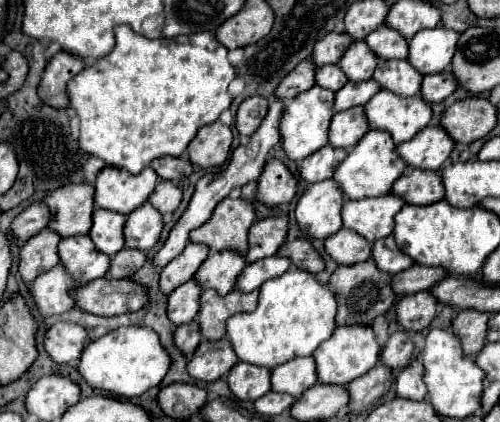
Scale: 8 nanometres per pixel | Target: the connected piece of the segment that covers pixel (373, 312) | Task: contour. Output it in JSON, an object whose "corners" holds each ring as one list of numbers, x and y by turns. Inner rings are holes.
{"corners":[[372,260,358,262,354,266,338,266,330,276,328,288,338,300,338,314,336,314,338,326,354,326,354,324,372,326,374,318,386,314,396,300,396,294,390,288,390,274,380,272]]}

